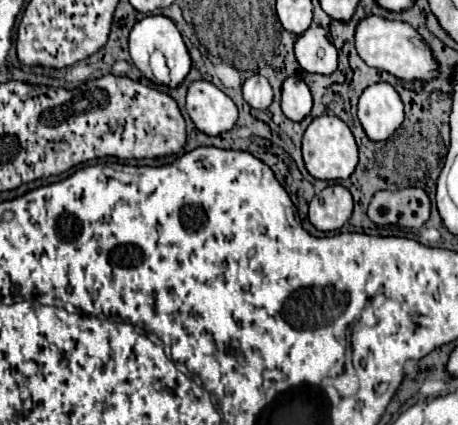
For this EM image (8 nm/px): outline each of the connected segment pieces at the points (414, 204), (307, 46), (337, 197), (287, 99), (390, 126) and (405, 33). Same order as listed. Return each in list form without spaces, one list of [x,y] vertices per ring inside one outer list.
[[[404,188],[404,190],[380,190],[374,194],[368,206],[368,216],[372,222],[400,224],[406,228],[420,228],[430,218],[430,198],[424,188]]]
[[[312,24],[306,32],[296,38],[294,54],[298,64],[306,72],[316,74],[332,74],[338,66],[338,52],[334,42],[330,40],[328,30],[318,24]]]
[[[340,184],[326,186],[310,202],[310,222],[322,232],[340,230],[352,216],[354,200],[348,188]]]
[[[286,78],[282,84],[282,112],[290,118],[300,122],[308,116],[312,108],[312,94],[302,78]]]
[[[388,82],[368,86],[358,102],[358,120],[368,138],[390,138],[404,120],[404,104],[394,86]]]
[[[366,16],[358,22],[354,32],[354,46],[358,56],[378,70],[386,70],[402,80],[428,80],[430,76],[436,76],[438,64],[428,48],[428,44],[422,40],[422,36],[406,22],[400,20],[386,20],[380,16]]]

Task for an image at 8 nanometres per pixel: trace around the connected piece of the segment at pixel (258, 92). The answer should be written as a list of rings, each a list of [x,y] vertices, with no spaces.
[[[260,74],[250,76],[242,84],[242,94],[244,94],[244,100],[256,110],[266,110],[272,102],[272,88],[270,88],[268,80]]]

